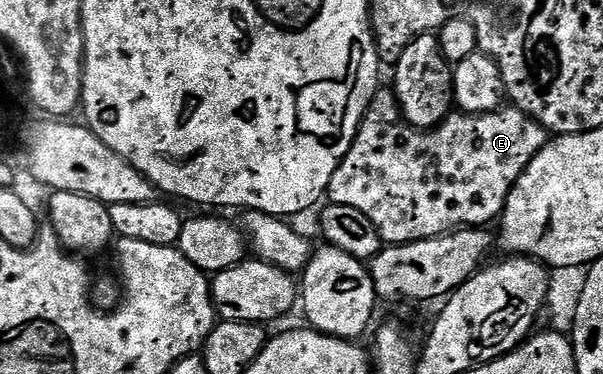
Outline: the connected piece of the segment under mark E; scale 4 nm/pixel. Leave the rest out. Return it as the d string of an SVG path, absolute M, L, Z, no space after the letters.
M381 88L372 97L372 102L368 105L368 111L365 112L364 119L360 121L358 132L350 144L350 152L346 152L342 164L338 164L338 168L328 185L326 198L334 206L358 208L358 212L362 212L362 216L366 216L370 220L370 224L374 224L381 243L394 246L401 246L407 242L426 240L427 238L436 238L439 234L450 234L453 230L461 228L484 228L489 225L487 222L495 223L500 215L503 214L508 193L514 188L514 184L520 179L522 172L526 172L530 160L534 160L534 156L543 148L544 143L549 141L549 138L549 131L545 130L530 116L526 116L526 112L516 109L511 104L505 105L503 108L489 114L452 112L439 126L434 126L430 130L417 130L401 114L400 106L396 103L395 93L391 89Z

